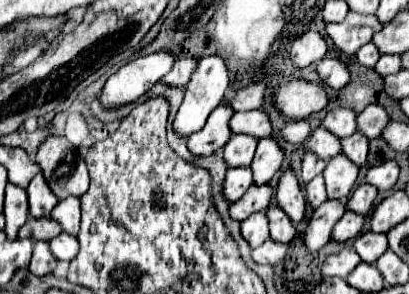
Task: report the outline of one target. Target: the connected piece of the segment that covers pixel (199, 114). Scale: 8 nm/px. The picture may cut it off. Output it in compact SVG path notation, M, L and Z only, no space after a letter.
M211 55L211 57L203 57L197 61L197 69L193 71L193 77L189 79L189 85L185 87L185 97L183 103L173 119L173 131L177 137L187 137L193 131L199 131L207 117L211 115L211 111L221 105L225 91L229 87L229 73L225 69L225 61L219 55Z

